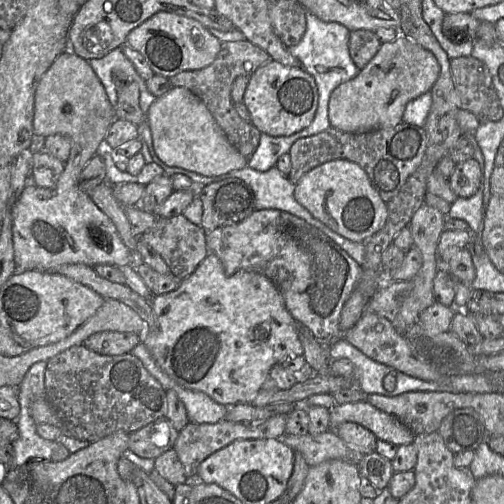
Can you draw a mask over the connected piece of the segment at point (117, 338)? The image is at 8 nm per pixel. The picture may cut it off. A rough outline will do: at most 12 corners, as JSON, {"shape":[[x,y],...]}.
{"shape":[[105,331],[84,345],[98,354],[132,353],[140,342],[133,332]]}

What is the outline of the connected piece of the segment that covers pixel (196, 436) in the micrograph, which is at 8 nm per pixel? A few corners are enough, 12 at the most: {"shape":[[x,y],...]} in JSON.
{"shape":[[286,414],[256,424],[189,422],[173,449],[186,476],[235,440],[282,439]]}

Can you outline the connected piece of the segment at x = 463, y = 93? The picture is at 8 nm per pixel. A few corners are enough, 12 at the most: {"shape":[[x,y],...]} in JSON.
{"shape":[[450,63],[458,108],[480,122],[503,109],[485,63]]}

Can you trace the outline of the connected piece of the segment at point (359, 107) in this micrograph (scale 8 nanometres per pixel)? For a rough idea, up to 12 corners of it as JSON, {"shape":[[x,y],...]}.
{"shape":[[399,36],[332,91],[330,126],[393,127],[440,64]]}

